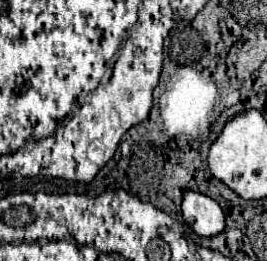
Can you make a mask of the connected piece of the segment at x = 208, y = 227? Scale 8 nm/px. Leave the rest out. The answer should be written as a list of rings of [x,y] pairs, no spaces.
[[[188,190],[182,200],[182,216],[190,228],[202,236],[212,238],[224,230],[224,210],[220,204],[200,192]]]

